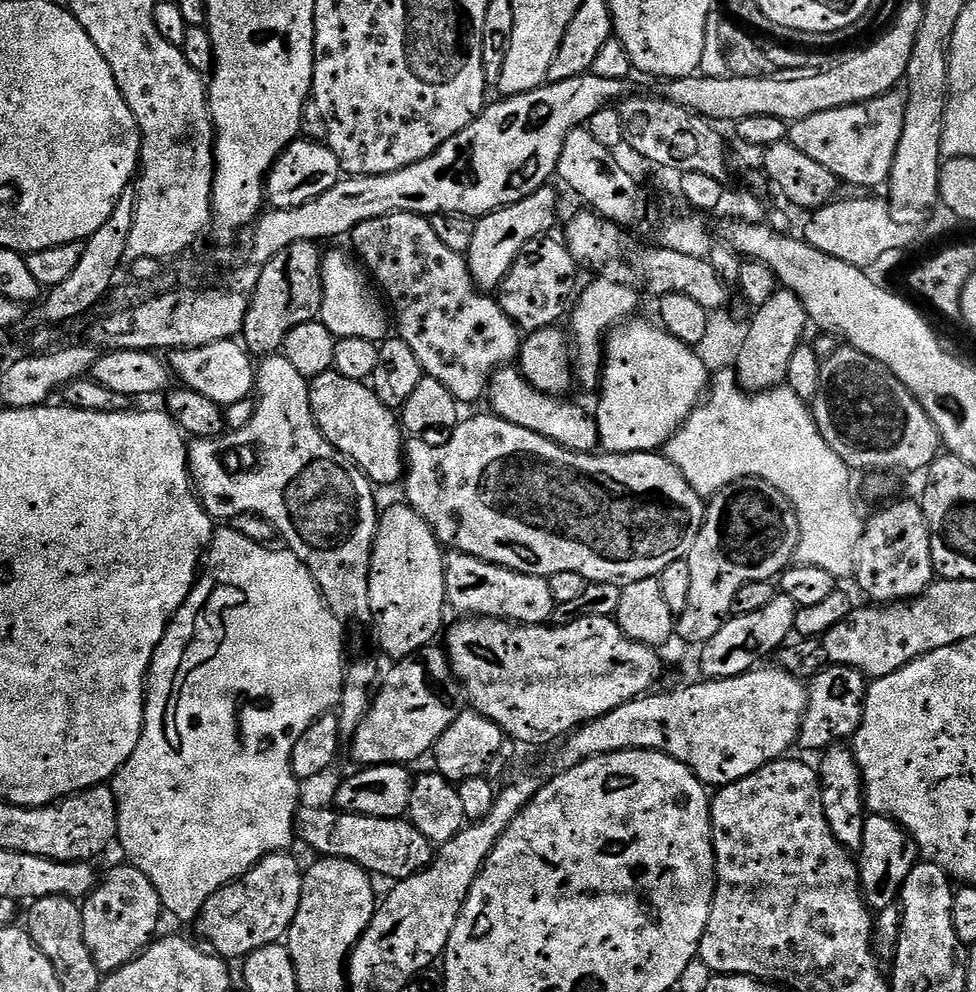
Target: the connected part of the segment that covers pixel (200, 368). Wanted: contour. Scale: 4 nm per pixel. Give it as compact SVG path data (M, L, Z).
M236 338L214 342L210 346L177 348L167 353L166 363L183 387L206 394L210 402L221 406L249 399L256 386L253 357Z

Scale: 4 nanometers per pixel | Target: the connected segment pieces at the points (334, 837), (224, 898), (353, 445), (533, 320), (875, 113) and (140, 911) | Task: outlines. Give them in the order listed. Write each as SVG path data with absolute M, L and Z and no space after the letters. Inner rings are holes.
M301 807L296 813L295 831L316 851L317 857L337 856L362 866L369 874L385 876L388 882L405 880L427 868L434 859L434 846L407 819L374 818L329 808Z
M272 852L239 880L220 888L200 907L200 915L194 921L194 927L200 931L199 939L228 962L239 961L267 944L281 943L294 922L294 914L298 914L303 881L302 864L292 854Z
M334 370L311 377L310 406L324 437L366 473L373 485L399 485L406 475L406 433L399 415L387 408L365 381L342 378Z
M545 234L537 240L526 242L498 289L502 310L524 334L559 325L560 319L569 315L570 305L578 292L576 259L567 243L563 239L555 240L554 237L555 235Z
M893 90L864 104L810 114L810 118L797 120L789 127L787 143L798 146L802 154L826 166L837 181L844 183L845 180L860 188L856 190L876 190L879 184L880 187L887 185L894 166L894 154L898 150L898 138L902 138L906 106L905 97L898 93Z
M123 862L102 879L82 904L82 934L86 934L86 946L90 946L90 958L101 974L117 972L122 966L134 962L157 939L162 909L158 890L142 870L130 862Z

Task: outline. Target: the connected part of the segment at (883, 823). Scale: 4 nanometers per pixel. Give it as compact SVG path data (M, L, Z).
M869 815L864 822L862 846L858 853L860 870L860 889L864 893L864 901L877 913L884 912L893 903L897 903L900 891L904 889L906 878L910 878L910 870L918 862L918 849L912 836L889 816Z

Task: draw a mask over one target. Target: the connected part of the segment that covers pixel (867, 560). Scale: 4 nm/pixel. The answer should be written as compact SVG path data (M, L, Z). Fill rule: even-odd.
M900 500L867 517L854 569L854 581L876 606L914 600L934 582L936 567L930 550L930 530L924 509L912 500Z

